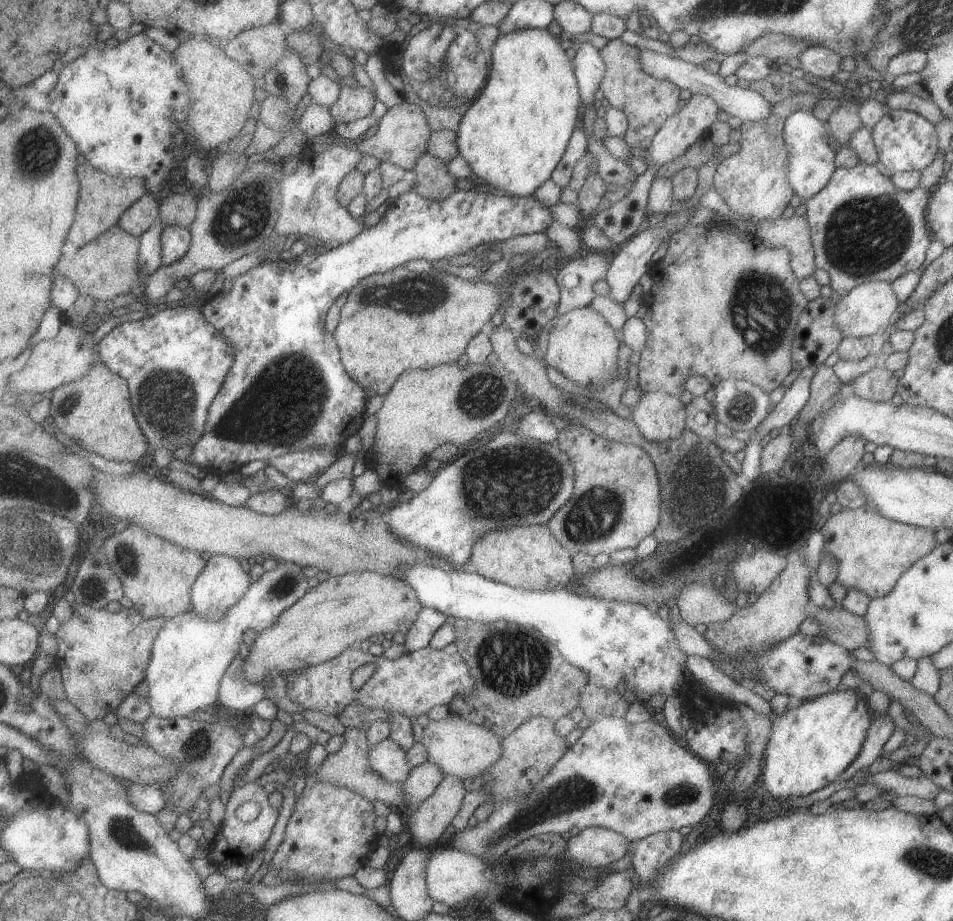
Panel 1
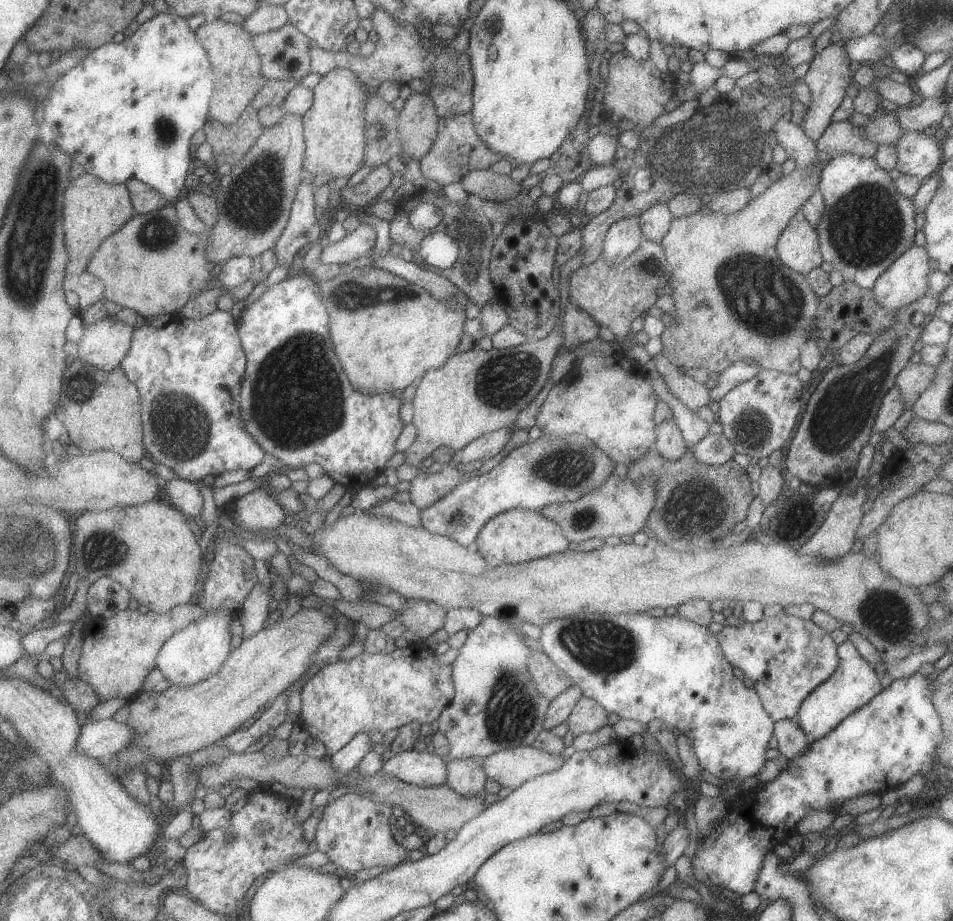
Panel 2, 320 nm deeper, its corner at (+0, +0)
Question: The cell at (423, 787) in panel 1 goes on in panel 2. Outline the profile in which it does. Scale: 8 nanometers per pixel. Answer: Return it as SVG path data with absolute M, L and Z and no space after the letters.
M487 616L478 626L467 632L465 643L458 649L457 657L451 664L453 697L438 718L438 731L447 738L445 761L469 757L484 758L505 748L531 745L535 736L544 730L543 718L549 701L537 694L535 684L527 672L530 648L523 642L525 636L517 627Z

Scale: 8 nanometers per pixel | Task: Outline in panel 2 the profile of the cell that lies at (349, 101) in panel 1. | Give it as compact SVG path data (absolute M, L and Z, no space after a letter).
M334 69L320 78L312 89L312 106L302 115L304 160L302 169L313 175L327 174L328 180L352 176L363 162L365 152L365 100L361 79L351 70Z

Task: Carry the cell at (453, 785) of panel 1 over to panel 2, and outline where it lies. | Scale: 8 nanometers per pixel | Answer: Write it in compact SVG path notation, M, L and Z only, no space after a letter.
M469 757L446 761L445 783L455 794L484 796L485 772L481 768L481 758Z

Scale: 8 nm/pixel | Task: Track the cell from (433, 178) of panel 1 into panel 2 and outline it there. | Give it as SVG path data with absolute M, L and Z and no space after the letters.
M469 170L461 176L463 189L480 200L497 205L513 200L521 193L520 184L507 175L493 174L489 170Z

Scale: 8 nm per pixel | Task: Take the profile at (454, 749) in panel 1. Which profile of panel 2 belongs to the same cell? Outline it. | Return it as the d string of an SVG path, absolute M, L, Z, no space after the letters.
M530 745L517 746L516 748L505 748L494 754L481 758L481 768L487 779L492 779L499 787L508 786L511 789L518 788L531 778L552 772L563 764L564 758L561 754L547 754L543 750L535 750Z

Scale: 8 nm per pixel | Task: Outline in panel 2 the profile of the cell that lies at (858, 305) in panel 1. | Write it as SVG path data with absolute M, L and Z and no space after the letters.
M911 246L892 262L871 288L875 304L896 312L927 293L929 256L924 247Z

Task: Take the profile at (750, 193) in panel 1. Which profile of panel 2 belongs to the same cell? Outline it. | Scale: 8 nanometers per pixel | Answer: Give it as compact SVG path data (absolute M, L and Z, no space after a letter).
M843 41L828 45L824 50L817 52L811 60L807 74L803 82L809 88L811 100L806 108L801 130L809 140L817 141L817 138L823 134L823 130L829 126L833 112L839 106L845 95L845 89L852 84L852 72L849 71L849 58L843 50Z

